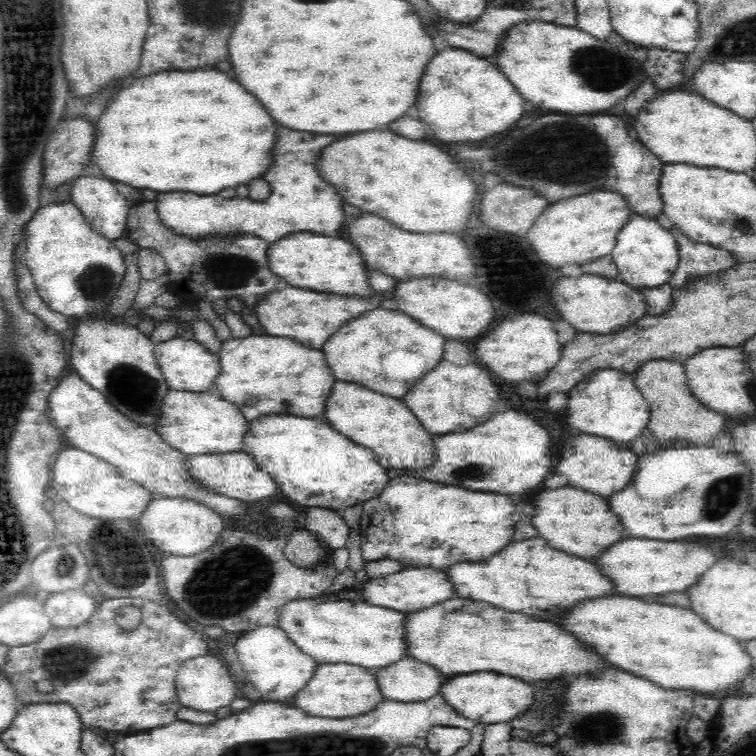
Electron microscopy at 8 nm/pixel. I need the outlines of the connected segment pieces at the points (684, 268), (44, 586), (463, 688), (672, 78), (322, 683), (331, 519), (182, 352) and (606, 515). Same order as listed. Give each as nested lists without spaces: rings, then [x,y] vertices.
[[[663,212],[656,217],[656,220],[673,235],[677,243],[679,260],[668,278],[668,283],[672,287],[706,276],[708,272],[720,272],[720,270],[732,268],[732,264],[736,262],[730,251],[694,241],[679,232]]]
[[[74,544],[52,545],[32,560],[32,584],[44,592],[88,587],[85,556]]]
[[[468,672],[444,677],[438,692],[460,716],[485,725],[510,721],[516,714],[524,712],[524,708],[528,708],[528,686],[518,678],[498,672]]]
[[[652,46],[647,48],[646,54],[646,60],[641,63],[643,72],[650,76],[658,89],[670,89],[682,84],[687,53]]]
[[[317,664],[308,678],[308,684],[300,688],[290,699],[290,704],[307,716],[323,718],[341,718],[357,716],[369,712],[372,704],[377,704],[380,697],[376,690],[376,681],[372,670],[351,664]]]
[[[326,508],[306,510],[306,528],[321,544],[335,551],[344,547],[349,534],[348,525],[338,512]]]
[[[178,336],[157,342],[153,344],[153,351],[164,383],[168,385],[169,390],[187,389],[188,392],[204,392],[209,385],[212,386],[218,371],[218,358],[194,339],[182,339]]]
[[[562,486],[560,488],[542,489],[532,498],[532,526],[538,530],[540,537],[546,538],[546,542],[556,550],[564,550],[568,554],[576,554],[580,558],[596,556],[596,552],[602,552],[612,540],[624,538],[620,532],[620,522],[612,512],[608,510],[608,504],[604,497],[594,492]]]

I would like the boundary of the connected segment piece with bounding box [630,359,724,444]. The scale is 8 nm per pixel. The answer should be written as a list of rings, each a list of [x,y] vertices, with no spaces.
[[[664,359],[644,360],[630,376],[632,383],[636,385],[636,389],[648,403],[650,414],[647,427],[660,442],[664,440],[664,444],[668,444],[668,442],[676,442],[678,438],[686,438],[686,440],[698,438],[698,442],[700,442],[700,440],[706,440],[708,436],[714,438],[722,432],[724,416],[722,413],[704,406],[691,393],[682,362]]]

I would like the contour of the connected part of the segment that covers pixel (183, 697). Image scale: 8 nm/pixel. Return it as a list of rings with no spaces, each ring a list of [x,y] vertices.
[[[199,656],[184,662],[176,671],[174,684],[181,707],[194,712],[215,714],[219,708],[231,706],[238,696],[238,683],[232,680],[222,660],[212,656]]]

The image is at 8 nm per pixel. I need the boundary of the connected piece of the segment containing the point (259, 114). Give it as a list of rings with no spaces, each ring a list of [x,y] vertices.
[[[200,70],[200,72],[168,72],[166,76],[164,74],[158,74],[158,76],[154,76],[154,78],[140,78],[140,80],[134,80],[130,86],[126,86],[126,88],[122,88],[122,90],[118,90],[118,94],[116,94],[116,100],[112,100],[108,106],[106,106],[106,110],[97,117],[98,120],[94,122],[94,128],[96,128],[96,138],[94,138],[94,144],[92,144],[92,150],[88,152],[88,164],[96,164],[98,168],[100,168],[100,172],[102,172],[102,176],[104,178],[108,178],[108,180],[112,180],[113,183],[126,184],[126,186],[132,186],[132,188],[140,188],[140,190],[154,190],[154,192],[178,192],[178,190],[182,190],[182,192],[200,192],[200,194],[214,194],[214,192],[218,192],[218,190],[222,190],[222,188],[228,188],[228,186],[238,186],[238,184],[244,184],[244,182],[248,182],[248,180],[252,180],[252,178],[258,178],[262,172],[264,172],[264,168],[266,168],[266,164],[268,164],[268,152],[270,152],[270,146],[272,146],[272,142],[274,142],[274,124],[272,124],[272,120],[268,118],[268,114],[260,108],[260,104],[248,94],[248,92],[244,92],[244,88],[240,88],[240,84],[236,84],[234,80],[230,80],[228,76],[224,76],[222,72],[214,72],[214,70]]]

